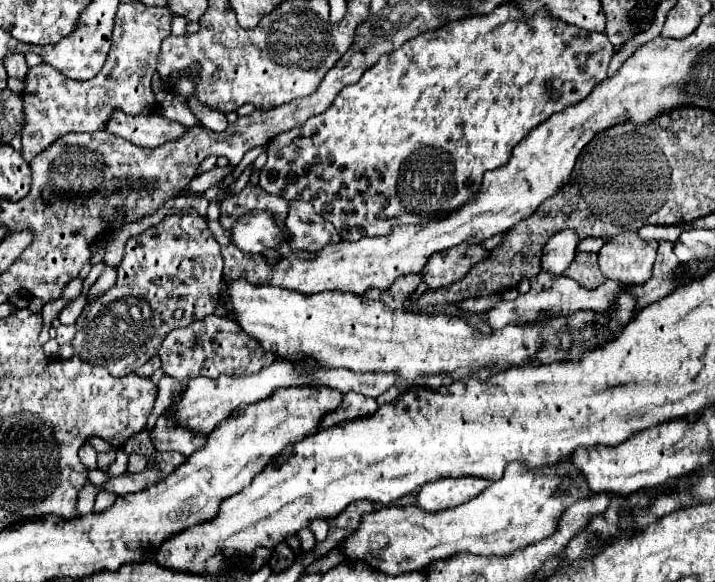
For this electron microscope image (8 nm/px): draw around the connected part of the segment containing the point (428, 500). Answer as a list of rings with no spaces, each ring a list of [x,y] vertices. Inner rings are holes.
[[[441,478],[425,484],[417,494],[417,506],[429,512],[447,510],[467,502],[489,486],[483,478]]]

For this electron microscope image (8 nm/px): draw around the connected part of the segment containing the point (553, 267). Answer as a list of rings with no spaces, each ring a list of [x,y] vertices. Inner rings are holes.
[[[573,230],[557,232],[553,238],[549,238],[549,242],[543,248],[541,268],[549,270],[549,274],[553,276],[561,276],[565,268],[573,262],[577,244],[579,244],[579,238]]]

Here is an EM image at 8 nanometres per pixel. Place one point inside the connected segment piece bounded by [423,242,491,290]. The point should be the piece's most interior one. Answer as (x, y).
(444, 268)

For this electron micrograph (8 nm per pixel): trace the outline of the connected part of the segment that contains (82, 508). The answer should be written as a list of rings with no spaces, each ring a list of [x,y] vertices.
[[[89,482],[83,486],[83,490],[79,492],[79,500],[77,500],[77,512],[89,514],[93,512],[93,504],[95,504],[95,496],[97,496],[97,488],[93,488]]]

